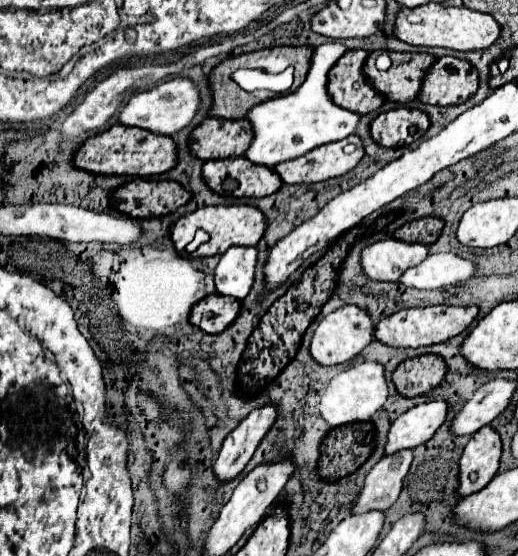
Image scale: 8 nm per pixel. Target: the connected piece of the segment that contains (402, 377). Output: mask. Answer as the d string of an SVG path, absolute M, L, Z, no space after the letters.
M420 355L400 363L392 375L392 381L400 395L418 397L438 387L444 375L446 363L440 359L440 355Z

